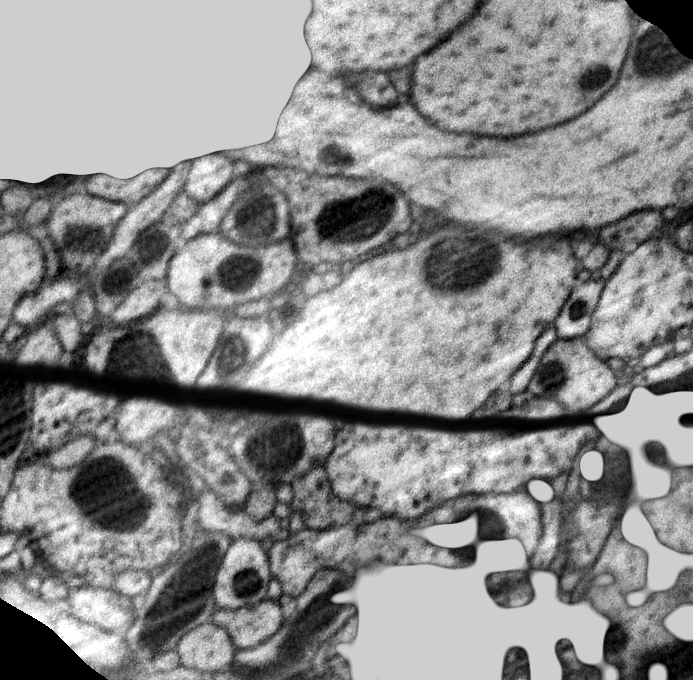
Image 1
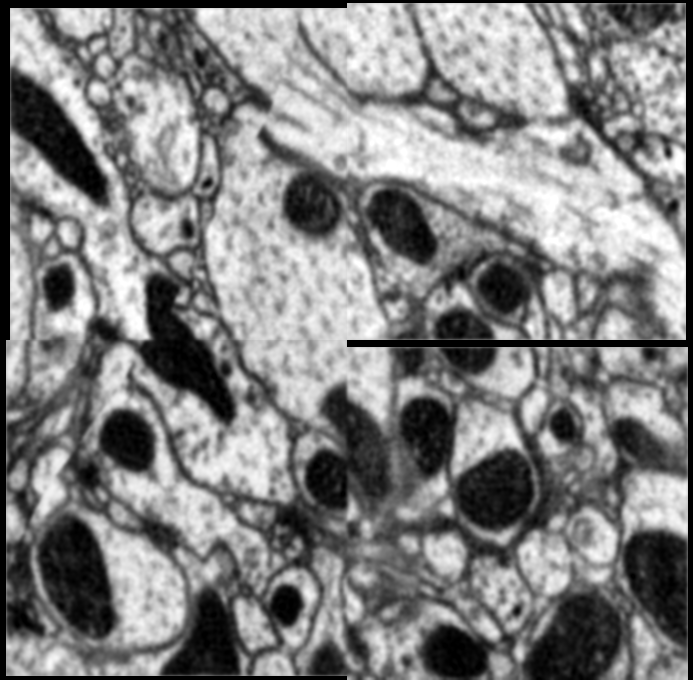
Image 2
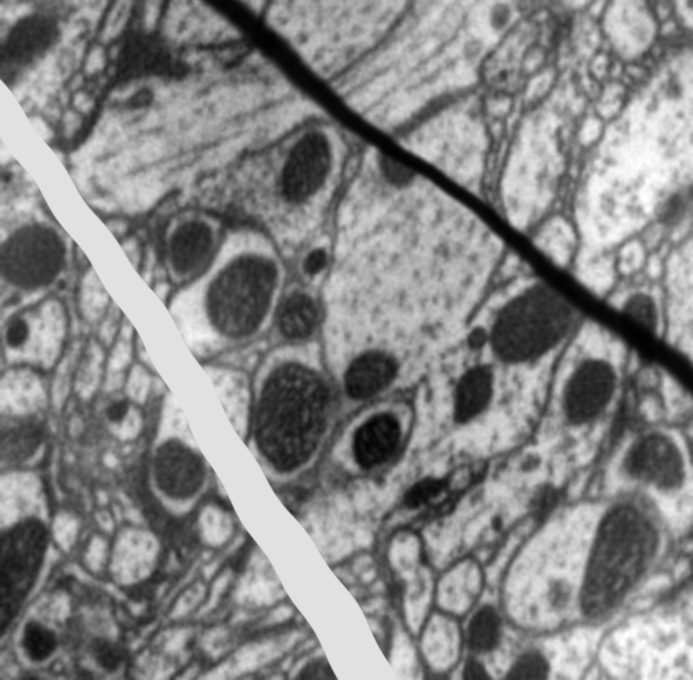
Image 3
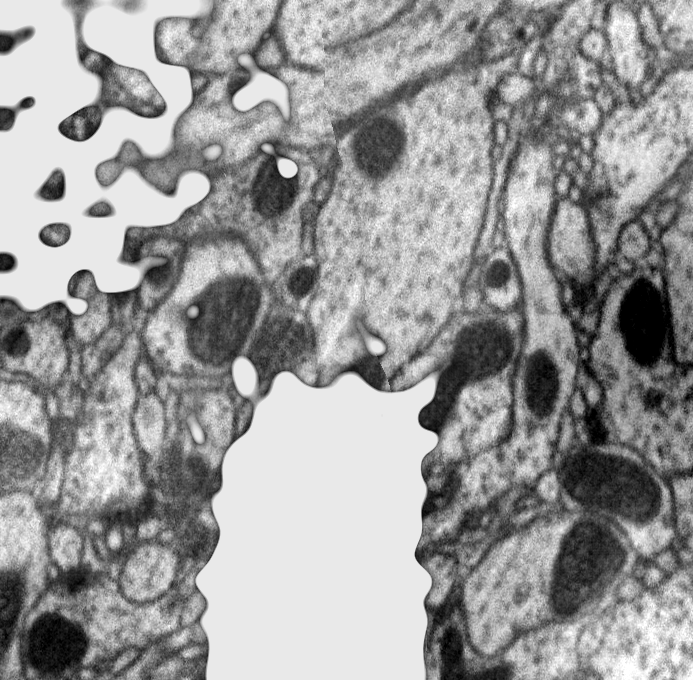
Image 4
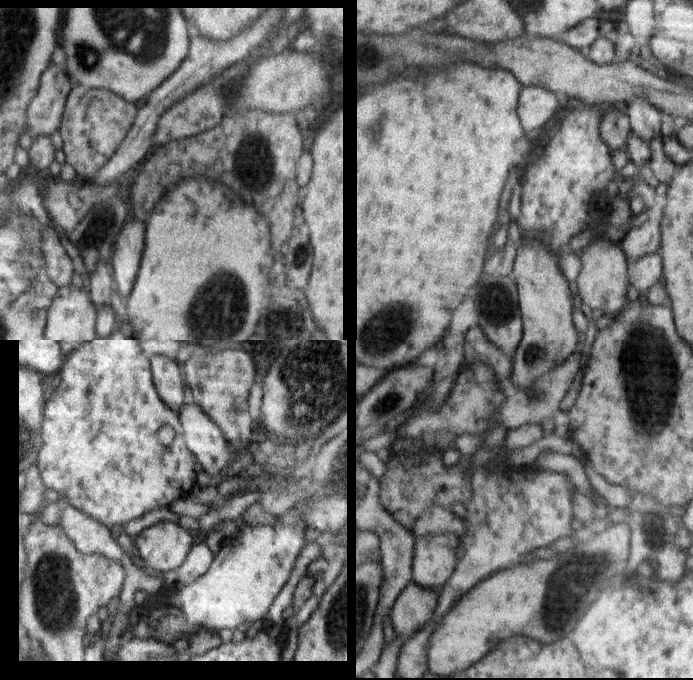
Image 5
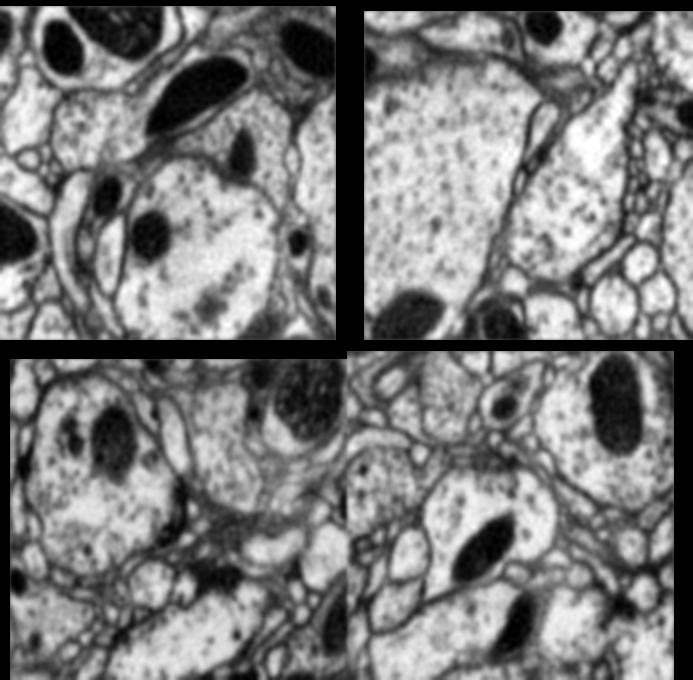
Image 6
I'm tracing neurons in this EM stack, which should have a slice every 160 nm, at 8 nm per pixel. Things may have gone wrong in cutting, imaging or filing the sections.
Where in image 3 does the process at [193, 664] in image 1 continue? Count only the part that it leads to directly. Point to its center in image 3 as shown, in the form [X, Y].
[440, 645]

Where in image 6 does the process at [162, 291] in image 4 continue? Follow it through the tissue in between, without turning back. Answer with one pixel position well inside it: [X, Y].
[109, 261]

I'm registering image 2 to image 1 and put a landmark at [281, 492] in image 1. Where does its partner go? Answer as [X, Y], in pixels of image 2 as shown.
[299, 524]

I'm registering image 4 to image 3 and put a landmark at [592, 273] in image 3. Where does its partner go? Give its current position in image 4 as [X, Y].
[597, 247]

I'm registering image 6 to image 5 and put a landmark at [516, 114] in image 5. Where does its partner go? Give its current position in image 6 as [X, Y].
[523, 126]

